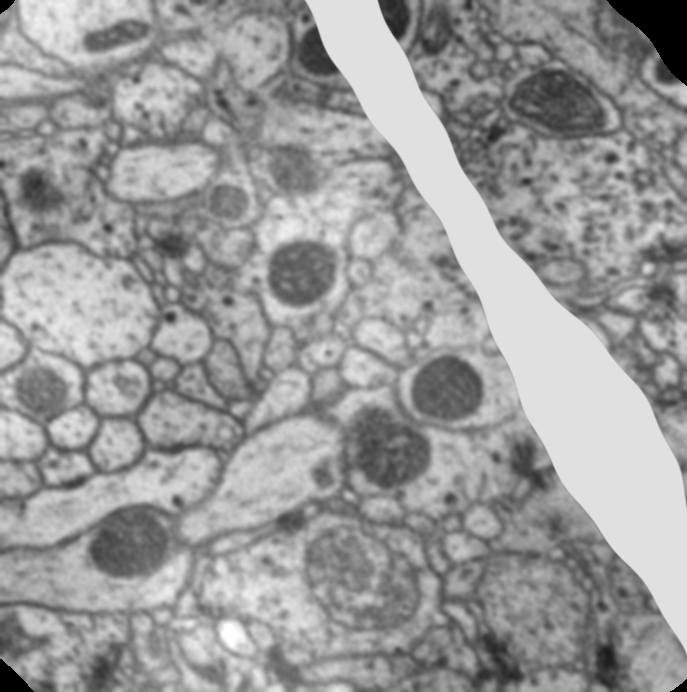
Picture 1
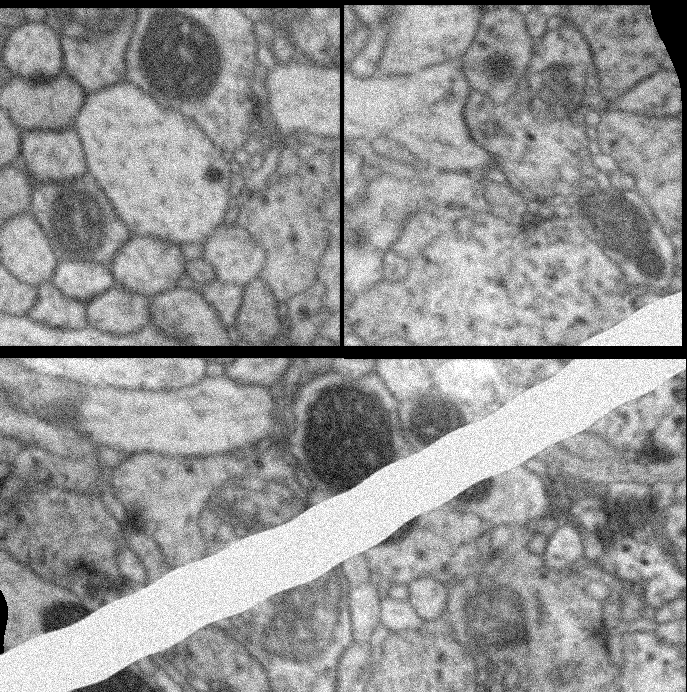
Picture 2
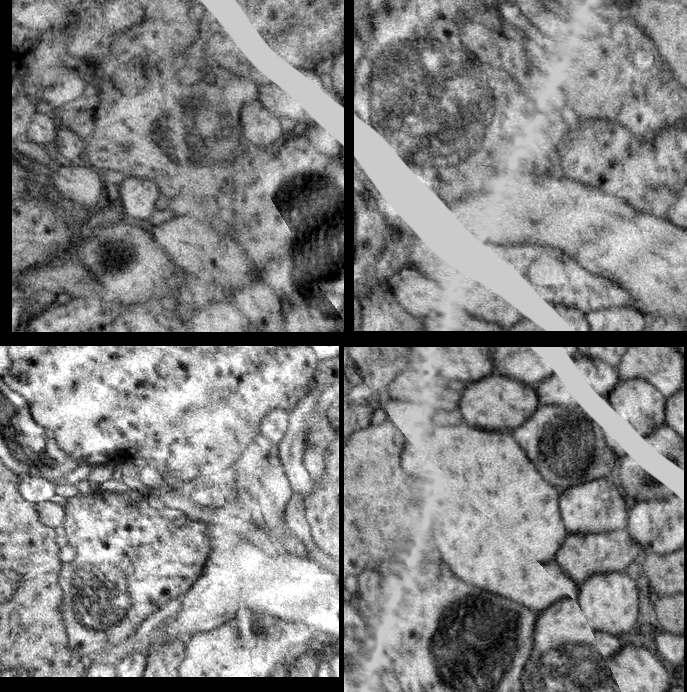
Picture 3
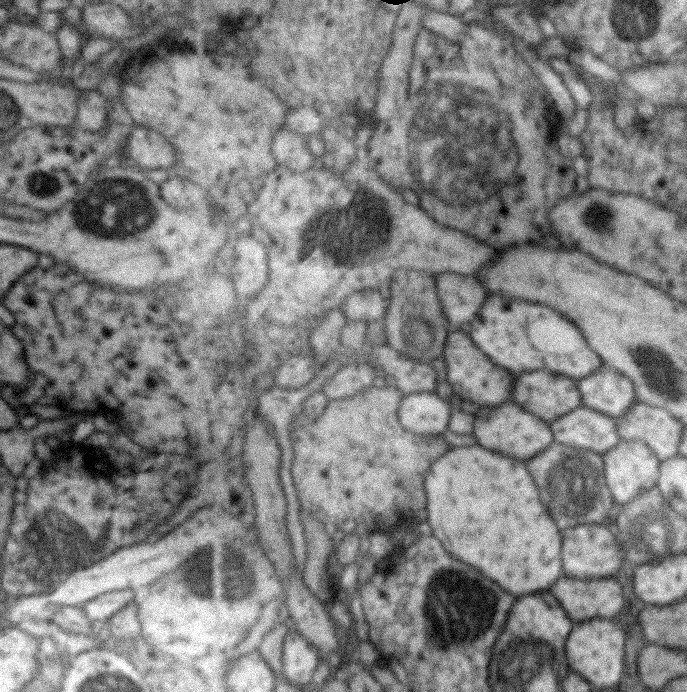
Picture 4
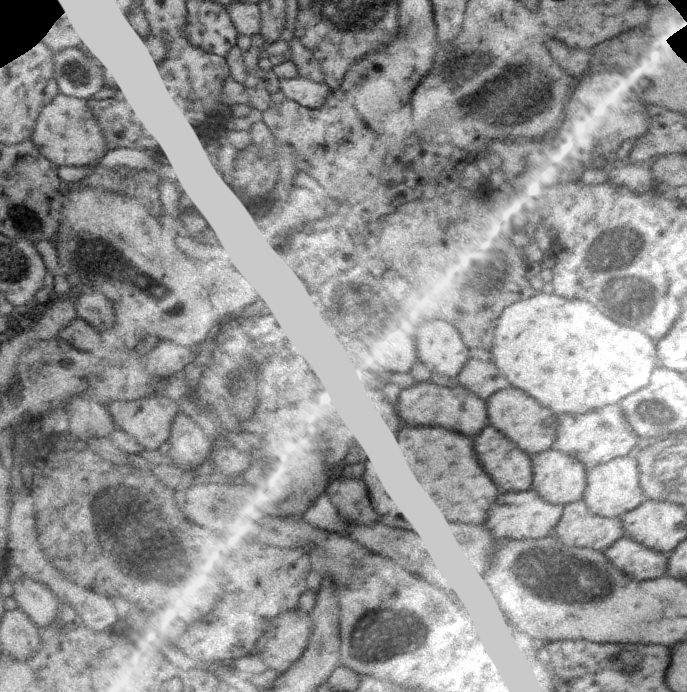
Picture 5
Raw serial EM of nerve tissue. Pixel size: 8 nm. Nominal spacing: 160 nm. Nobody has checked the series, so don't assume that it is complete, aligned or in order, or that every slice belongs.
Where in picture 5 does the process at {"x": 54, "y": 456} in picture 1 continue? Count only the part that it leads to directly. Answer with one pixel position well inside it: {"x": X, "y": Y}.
{"x": 518, "y": 516}

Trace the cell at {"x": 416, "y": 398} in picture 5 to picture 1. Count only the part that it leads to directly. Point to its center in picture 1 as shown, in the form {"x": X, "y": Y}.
{"x": 166, "y": 421}

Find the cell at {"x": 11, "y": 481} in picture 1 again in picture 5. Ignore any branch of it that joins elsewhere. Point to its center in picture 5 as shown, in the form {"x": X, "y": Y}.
{"x": 579, "y": 528}

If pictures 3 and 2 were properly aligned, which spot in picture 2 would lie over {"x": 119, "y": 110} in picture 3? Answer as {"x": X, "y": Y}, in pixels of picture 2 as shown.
{"x": 584, "y": 623}

